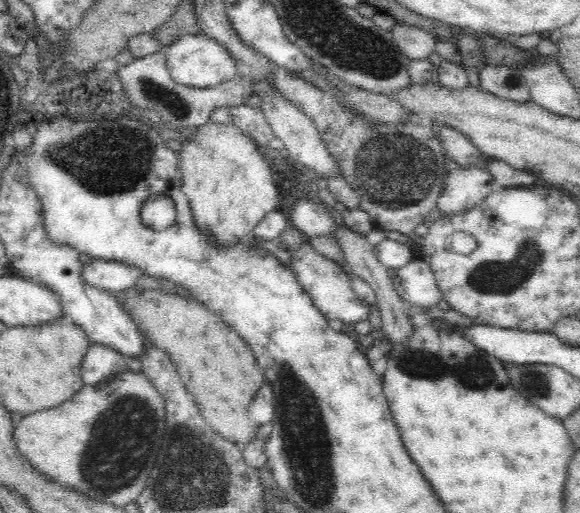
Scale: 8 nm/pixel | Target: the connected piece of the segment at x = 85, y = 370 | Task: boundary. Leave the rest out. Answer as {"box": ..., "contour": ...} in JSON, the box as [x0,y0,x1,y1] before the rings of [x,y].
{"box":[81,344,126,385],"contour":[[[90,344],[81,364],[81,377],[86,385],[97,385],[126,370],[126,357],[101,344]]]}

